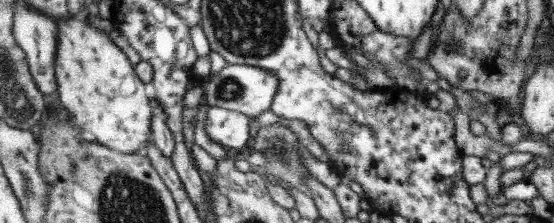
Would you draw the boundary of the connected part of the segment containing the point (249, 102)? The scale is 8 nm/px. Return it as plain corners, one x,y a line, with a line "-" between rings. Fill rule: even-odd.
227,64
203,83
203,102
210,108
229,108
250,117
259,117
262,112
271,110
278,87
280,87
280,78
264,68
249,64

